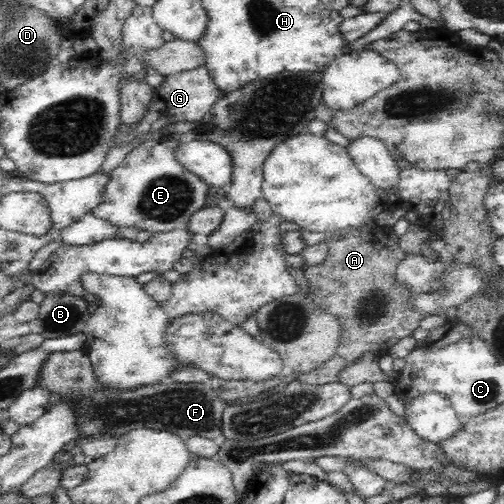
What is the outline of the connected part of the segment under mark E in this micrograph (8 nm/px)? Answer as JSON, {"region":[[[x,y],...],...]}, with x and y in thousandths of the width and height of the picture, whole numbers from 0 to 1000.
{"region":[[[325,270],[313,282],[288,278],[270,294],[264,294],[238,321],[238,329],[214,349],[216,355],[208,369],[202,403],[185,413],[181,421],[226,442],[230,452],[274,450],[298,464],[369,454],[381,425],[409,409],[409,385],[413,385],[417,367],[357,323],[353,312],[349,312],[349,294],[357,286],[357,278],[341,278]]]}

